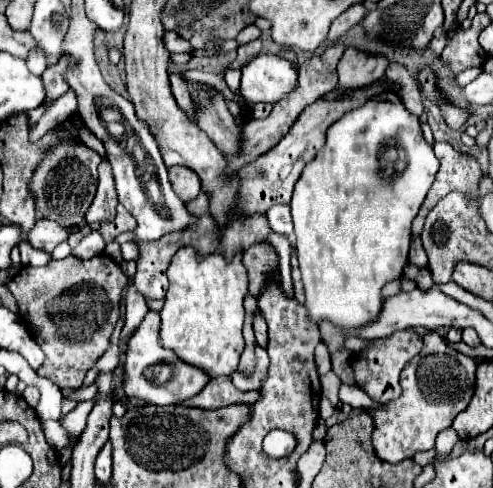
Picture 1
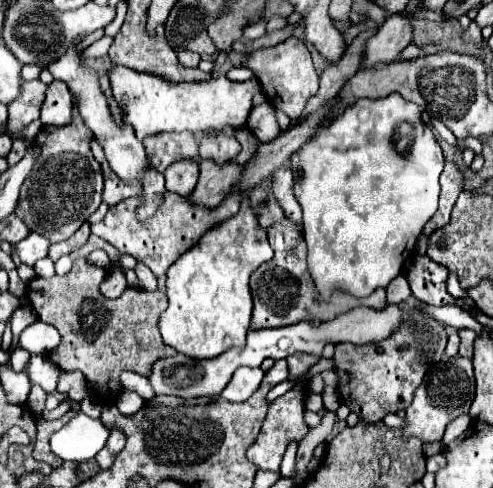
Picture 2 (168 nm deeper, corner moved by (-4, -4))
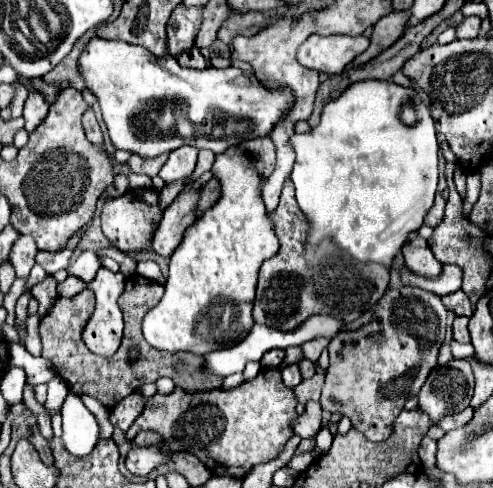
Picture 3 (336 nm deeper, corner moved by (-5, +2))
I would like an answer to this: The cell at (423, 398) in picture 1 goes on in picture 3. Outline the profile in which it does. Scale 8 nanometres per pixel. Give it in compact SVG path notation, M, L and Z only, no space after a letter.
M452 360L446 366L436 366L430 374L426 384L420 390L418 408L430 416L430 424L434 426L442 416L464 410L474 394L474 372L468 360Z

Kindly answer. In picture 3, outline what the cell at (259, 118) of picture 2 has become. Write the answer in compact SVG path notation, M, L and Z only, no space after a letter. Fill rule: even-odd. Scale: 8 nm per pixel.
M364 80L352 84L340 98L324 106L320 124L312 132L292 134L290 144L296 154L290 178L296 186L298 206L310 222L310 246L318 246L328 236L338 248L348 252L358 262L384 264L390 268L410 232L418 232L424 224L438 186L436 128L420 96L414 90L384 80ZM408 106L414 112L414 118L406 116ZM396 130L400 130L402 136L396 136Z

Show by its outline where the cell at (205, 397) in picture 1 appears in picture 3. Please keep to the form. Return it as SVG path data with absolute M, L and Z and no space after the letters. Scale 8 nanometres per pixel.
M298 364L286 366L286 368L282 370L282 380L284 380L284 384L286 384L286 386L290 386L290 388L298 386L298 384L302 382L302 374L300 374L300 368L298 368Z

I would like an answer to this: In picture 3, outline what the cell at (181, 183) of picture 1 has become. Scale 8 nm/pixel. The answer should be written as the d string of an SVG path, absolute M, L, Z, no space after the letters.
M192 146L176 148L174 152L170 152L168 162L162 166L160 178L166 184L190 178L194 172L194 166L196 166L196 156L198 156L198 148L192 148Z

